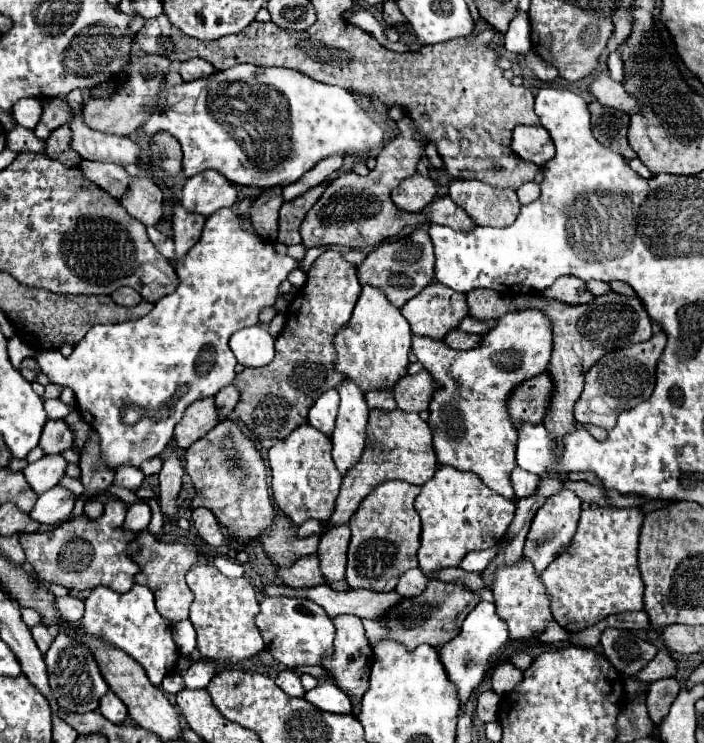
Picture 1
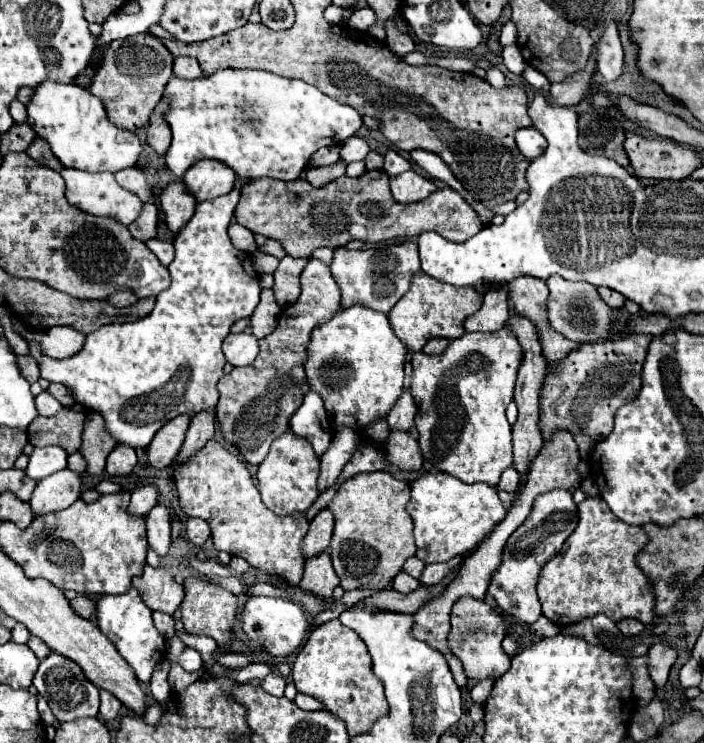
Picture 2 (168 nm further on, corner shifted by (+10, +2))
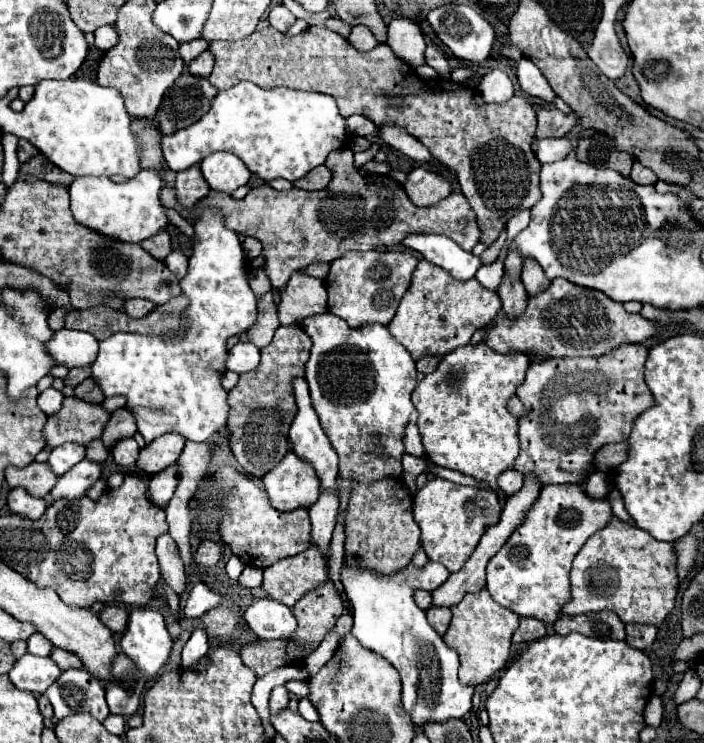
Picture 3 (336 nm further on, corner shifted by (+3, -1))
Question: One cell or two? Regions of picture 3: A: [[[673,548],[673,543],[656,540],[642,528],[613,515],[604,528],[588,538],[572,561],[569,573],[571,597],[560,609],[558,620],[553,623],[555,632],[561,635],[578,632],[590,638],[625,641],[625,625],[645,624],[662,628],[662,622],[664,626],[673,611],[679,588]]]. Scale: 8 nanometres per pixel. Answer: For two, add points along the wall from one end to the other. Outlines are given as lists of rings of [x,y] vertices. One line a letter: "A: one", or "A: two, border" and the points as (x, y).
A: two, border (559, 617), (608, 609), (613, 611), (625, 624)

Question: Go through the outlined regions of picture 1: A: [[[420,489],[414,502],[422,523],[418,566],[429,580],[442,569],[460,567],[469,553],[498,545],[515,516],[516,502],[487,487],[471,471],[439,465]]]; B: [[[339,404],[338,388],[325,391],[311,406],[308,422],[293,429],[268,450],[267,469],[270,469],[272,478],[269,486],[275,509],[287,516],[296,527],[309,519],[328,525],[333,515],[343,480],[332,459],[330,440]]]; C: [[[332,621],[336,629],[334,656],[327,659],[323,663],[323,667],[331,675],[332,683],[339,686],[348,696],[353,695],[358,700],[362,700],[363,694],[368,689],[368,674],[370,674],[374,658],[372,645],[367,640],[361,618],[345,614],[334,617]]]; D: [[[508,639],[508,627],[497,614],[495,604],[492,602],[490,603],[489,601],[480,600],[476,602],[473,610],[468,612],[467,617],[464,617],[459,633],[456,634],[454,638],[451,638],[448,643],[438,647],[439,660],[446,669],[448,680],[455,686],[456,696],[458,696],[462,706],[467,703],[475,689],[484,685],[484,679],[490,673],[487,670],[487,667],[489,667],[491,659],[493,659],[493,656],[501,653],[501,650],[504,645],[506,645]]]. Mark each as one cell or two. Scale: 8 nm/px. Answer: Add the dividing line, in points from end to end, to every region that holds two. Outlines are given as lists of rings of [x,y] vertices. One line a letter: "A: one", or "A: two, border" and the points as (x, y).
A: one
B: two, border (307, 422), (318, 428), (329, 436)
C: one
D: one

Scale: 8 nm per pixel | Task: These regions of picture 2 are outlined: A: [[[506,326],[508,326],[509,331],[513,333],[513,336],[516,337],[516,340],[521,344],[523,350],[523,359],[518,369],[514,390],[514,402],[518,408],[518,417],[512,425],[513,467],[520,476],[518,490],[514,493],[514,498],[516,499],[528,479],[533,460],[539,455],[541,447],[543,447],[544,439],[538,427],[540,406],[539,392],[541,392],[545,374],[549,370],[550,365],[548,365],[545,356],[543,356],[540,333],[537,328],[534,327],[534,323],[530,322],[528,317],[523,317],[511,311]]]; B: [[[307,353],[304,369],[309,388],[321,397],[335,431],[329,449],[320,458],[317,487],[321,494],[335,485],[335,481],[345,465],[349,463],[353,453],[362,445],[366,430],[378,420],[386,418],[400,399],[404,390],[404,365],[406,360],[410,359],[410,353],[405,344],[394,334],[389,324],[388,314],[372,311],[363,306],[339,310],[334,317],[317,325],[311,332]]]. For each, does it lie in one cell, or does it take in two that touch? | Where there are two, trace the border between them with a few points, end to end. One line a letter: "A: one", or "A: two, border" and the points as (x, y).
A: one
B: two, border (335, 431), (342, 426), (348, 426), (361, 438)

